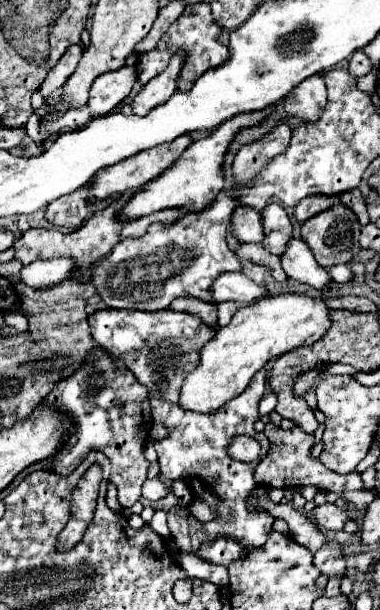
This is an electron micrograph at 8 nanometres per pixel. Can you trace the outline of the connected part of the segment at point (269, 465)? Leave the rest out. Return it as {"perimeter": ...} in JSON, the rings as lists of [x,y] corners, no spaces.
{"perimeter":[[[272,422],[266,424],[264,428],[266,438],[272,442],[272,448],[268,452],[268,456],[256,466],[256,482],[260,486],[266,488],[300,488],[300,486],[324,486],[326,490],[330,490],[332,494],[342,496],[342,492],[346,490],[362,490],[364,482],[362,482],[362,474],[352,472],[352,474],[336,474],[328,468],[324,468],[324,464],[316,458],[310,456],[310,444],[314,444],[314,436],[306,434],[302,428],[294,428],[290,432],[274,426]]]}

